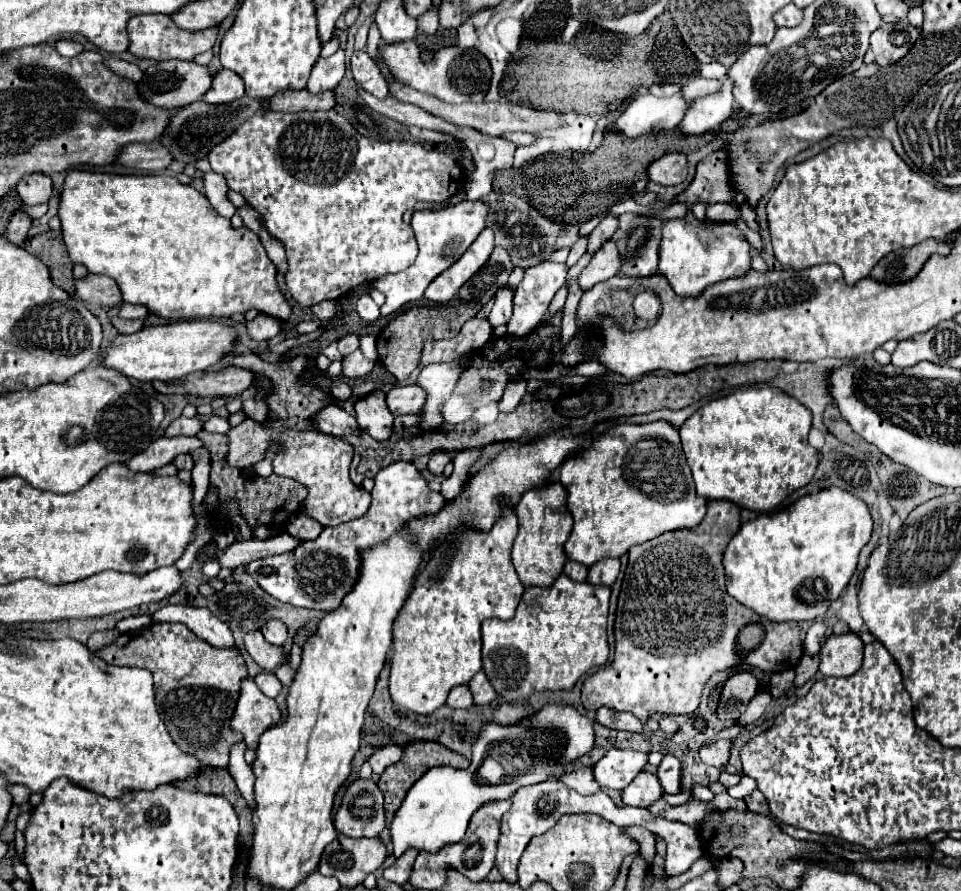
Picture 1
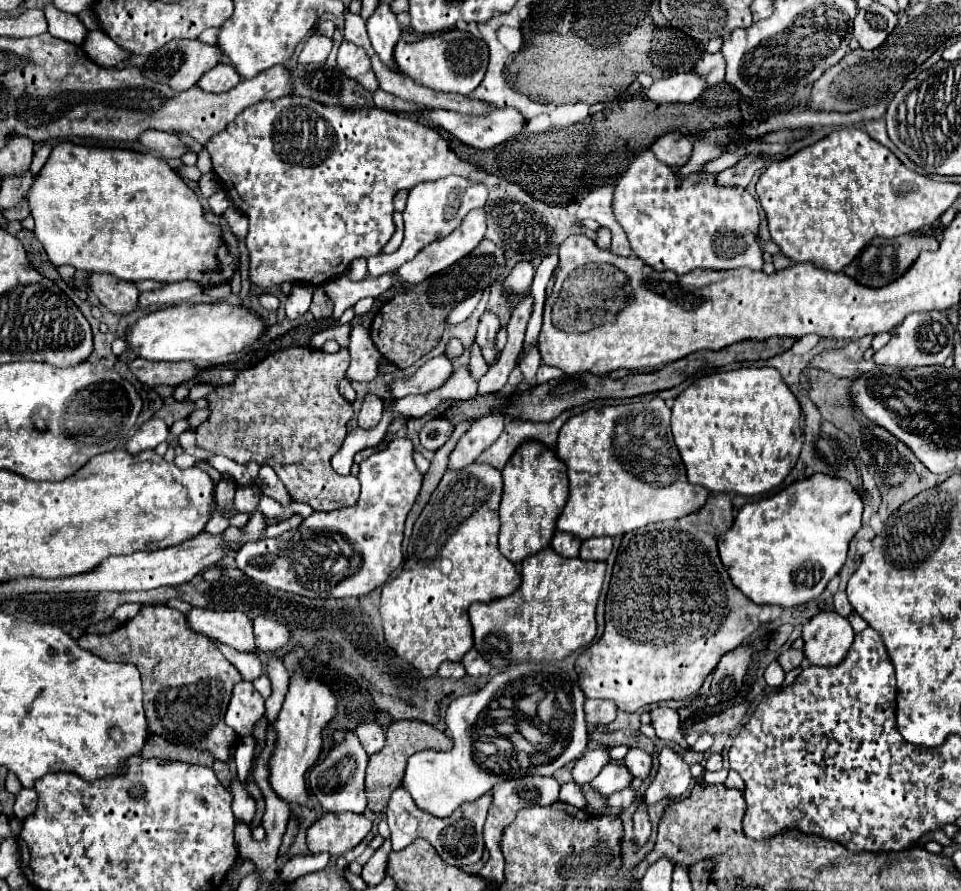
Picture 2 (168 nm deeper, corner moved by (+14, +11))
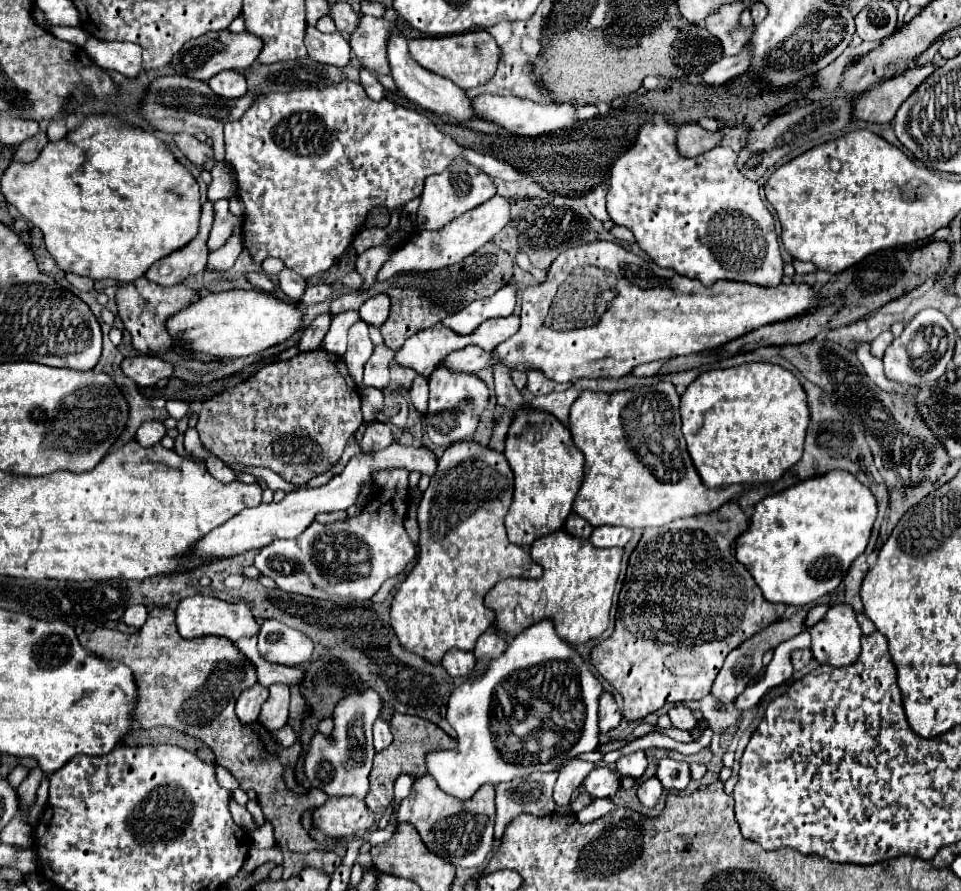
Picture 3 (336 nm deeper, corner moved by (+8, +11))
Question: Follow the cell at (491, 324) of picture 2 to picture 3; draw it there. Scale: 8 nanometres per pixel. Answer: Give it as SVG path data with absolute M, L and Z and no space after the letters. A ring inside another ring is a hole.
M505 365L493 367L495 397L499 405L515 411L515 421L505 443L505 457L515 475L515 493L511 509L505 517L507 537L519 547L531 547L533 541L555 533L571 515L573 499L583 481L583 453L575 447L571 433L553 415L541 411L525 411L523 393L513 385L511 369Z

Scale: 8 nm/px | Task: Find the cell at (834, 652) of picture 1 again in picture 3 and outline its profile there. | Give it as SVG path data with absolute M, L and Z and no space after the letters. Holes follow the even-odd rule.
M847 603L833 605L825 617L811 629L811 653L817 663L833 667L851 665L861 651L861 629L853 607Z

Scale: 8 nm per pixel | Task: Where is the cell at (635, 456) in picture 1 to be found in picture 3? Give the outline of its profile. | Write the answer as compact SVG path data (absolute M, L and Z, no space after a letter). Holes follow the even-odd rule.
M657 381L653 385L639 387L635 391L619 391L613 395L585 391L571 405L569 431L573 443L585 455L585 475L581 489L573 501L573 513L589 521L593 527L601 525L623 525L629 529L635 527L661 527L681 517L693 517L701 513L713 513L723 503L727 503L733 495L741 491L741 485L715 487L707 489L687 453L685 439L681 435L681 419L679 419L679 395L671 383ZM633 393L655 393L661 397L657 401L647 401L641 397L633 397ZM665 397L665 399L663 399ZM631 417L637 419L637 427L631 427ZM633 431L633 433L631 433ZM639 437L639 439L637 439Z

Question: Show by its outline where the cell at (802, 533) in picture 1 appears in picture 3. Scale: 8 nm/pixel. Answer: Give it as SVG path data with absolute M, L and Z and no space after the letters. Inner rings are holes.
M831 471L823 477L813 477L785 489L783 493L769 495L755 505L749 527L735 545L735 557L747 567L763 597L771 603L807 605L815 599L835 591L843 581L849 565L865 551L877 515L877 501L873 493L847 471Z

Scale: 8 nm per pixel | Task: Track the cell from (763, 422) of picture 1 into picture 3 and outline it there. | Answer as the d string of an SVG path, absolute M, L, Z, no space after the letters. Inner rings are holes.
M743 363L731 369L701 373L681 395L681 423L687 451L707 487L733 483L763 485L765 481L779 481L783 473L801 459L809 425L809 409L805 391L791 371L773 363Z

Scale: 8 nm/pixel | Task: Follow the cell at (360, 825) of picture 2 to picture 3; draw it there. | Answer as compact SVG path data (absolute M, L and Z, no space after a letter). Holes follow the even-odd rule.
M329 797L325 805L313 811L313 827L325 837L351 837L373 827L375 819L367 805L357 797Z

